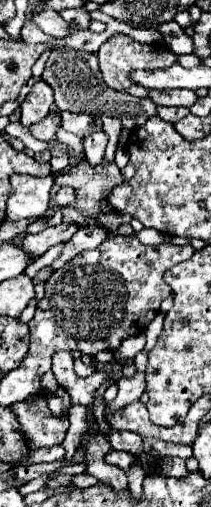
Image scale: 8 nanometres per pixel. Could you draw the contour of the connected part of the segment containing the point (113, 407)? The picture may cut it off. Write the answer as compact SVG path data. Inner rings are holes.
M136 374L134 378L120 378L118 380L118 396L106 404L106 410L104 410L104 420L108 418L108 414L114 414L116 410L136 402L142 392L146 390L146 380L144 380L144 374Z

